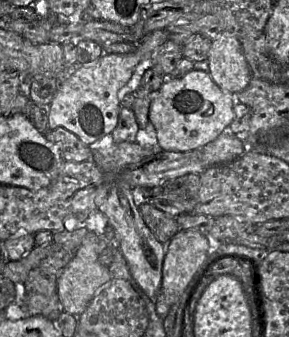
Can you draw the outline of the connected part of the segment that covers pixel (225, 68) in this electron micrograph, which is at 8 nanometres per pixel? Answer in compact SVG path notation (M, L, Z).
M223 31L212 41L207 61L212 80L230 93L243 91L252 79L240 40L231 32Z

